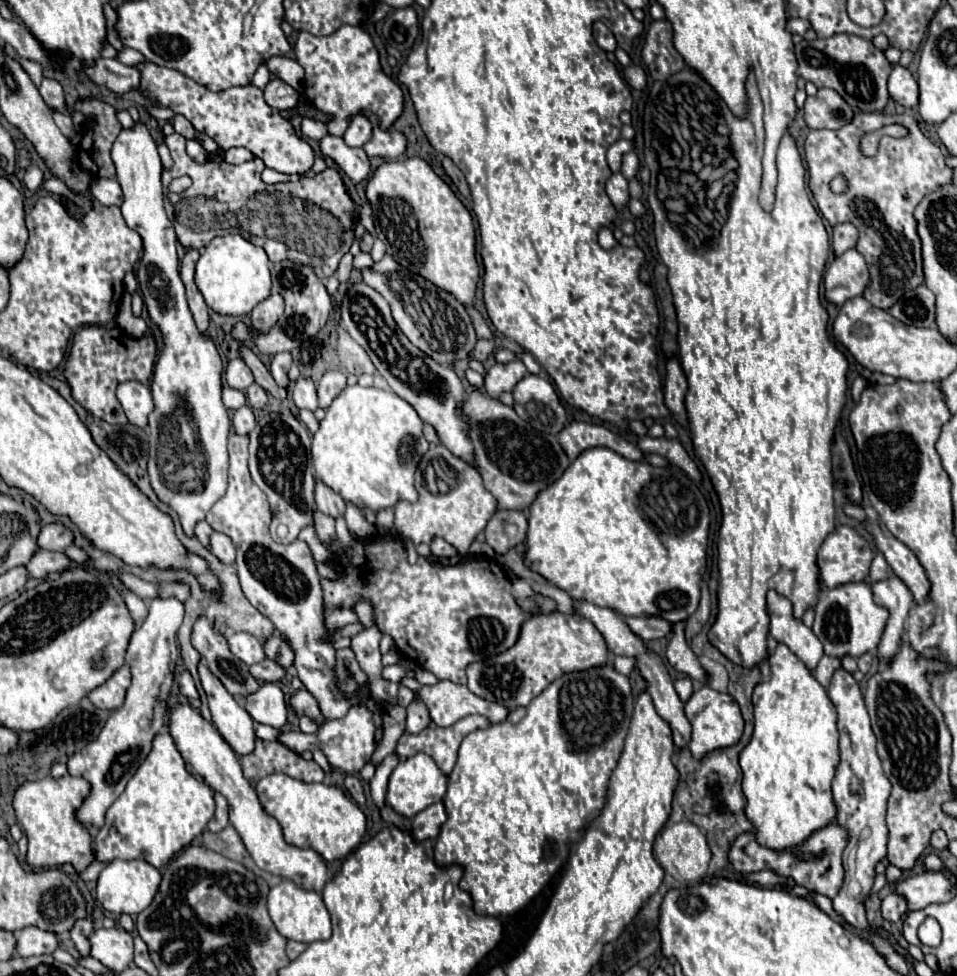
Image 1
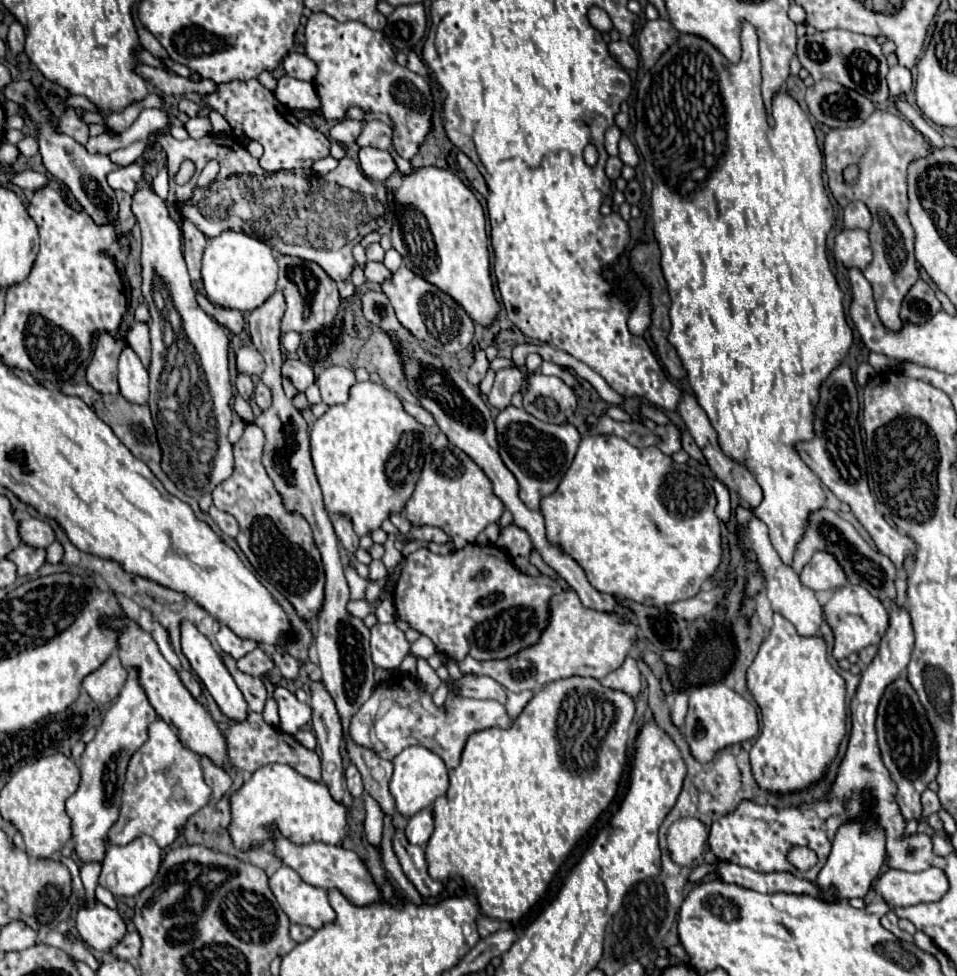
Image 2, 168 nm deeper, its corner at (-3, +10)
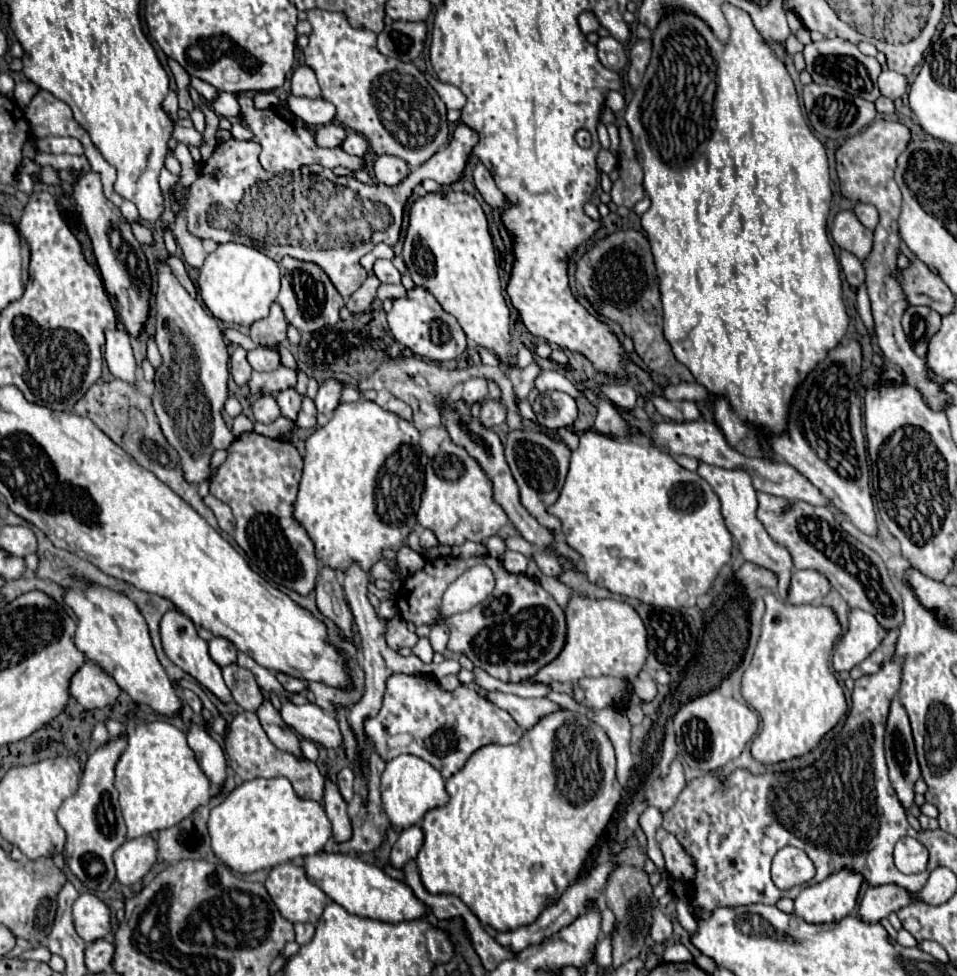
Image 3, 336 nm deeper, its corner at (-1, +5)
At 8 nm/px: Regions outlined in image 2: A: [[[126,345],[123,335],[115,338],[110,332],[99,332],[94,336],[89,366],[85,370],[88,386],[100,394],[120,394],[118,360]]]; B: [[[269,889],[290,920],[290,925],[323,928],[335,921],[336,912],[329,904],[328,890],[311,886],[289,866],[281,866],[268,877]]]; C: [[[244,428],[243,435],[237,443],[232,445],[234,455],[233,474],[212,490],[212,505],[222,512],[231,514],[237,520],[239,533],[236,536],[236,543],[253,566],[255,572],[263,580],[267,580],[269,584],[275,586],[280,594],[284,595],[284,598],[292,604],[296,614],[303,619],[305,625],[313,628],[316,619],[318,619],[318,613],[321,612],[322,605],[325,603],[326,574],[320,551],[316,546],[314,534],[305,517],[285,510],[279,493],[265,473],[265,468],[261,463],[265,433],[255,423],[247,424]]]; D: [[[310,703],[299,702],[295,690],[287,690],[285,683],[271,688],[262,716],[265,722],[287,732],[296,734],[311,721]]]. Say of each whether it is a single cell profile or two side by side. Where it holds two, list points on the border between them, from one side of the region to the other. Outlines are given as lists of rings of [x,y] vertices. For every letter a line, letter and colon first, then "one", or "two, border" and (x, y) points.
A: one
B: one
C: one
D: two, border (270, 692), (271, 697), (276, 703), (279, 719), (278, 726)

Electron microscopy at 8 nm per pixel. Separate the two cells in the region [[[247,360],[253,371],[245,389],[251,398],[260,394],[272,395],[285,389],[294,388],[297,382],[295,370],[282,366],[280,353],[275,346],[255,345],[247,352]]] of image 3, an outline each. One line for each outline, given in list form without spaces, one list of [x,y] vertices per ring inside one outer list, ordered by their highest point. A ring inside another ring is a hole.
[[[255,345],[252,351],[247,352],[247,360],[254,371],[275,371],[282,366],[279,350],[275,346]]]
[[[279,366],[275,371],[269,372],[253,370],[245,389],[249,389],[251,398],[260,396],[260,394],[275,396],[280,391],[294,388],[295,382],[297,382],[297,373],[295,373],[295,370]]]

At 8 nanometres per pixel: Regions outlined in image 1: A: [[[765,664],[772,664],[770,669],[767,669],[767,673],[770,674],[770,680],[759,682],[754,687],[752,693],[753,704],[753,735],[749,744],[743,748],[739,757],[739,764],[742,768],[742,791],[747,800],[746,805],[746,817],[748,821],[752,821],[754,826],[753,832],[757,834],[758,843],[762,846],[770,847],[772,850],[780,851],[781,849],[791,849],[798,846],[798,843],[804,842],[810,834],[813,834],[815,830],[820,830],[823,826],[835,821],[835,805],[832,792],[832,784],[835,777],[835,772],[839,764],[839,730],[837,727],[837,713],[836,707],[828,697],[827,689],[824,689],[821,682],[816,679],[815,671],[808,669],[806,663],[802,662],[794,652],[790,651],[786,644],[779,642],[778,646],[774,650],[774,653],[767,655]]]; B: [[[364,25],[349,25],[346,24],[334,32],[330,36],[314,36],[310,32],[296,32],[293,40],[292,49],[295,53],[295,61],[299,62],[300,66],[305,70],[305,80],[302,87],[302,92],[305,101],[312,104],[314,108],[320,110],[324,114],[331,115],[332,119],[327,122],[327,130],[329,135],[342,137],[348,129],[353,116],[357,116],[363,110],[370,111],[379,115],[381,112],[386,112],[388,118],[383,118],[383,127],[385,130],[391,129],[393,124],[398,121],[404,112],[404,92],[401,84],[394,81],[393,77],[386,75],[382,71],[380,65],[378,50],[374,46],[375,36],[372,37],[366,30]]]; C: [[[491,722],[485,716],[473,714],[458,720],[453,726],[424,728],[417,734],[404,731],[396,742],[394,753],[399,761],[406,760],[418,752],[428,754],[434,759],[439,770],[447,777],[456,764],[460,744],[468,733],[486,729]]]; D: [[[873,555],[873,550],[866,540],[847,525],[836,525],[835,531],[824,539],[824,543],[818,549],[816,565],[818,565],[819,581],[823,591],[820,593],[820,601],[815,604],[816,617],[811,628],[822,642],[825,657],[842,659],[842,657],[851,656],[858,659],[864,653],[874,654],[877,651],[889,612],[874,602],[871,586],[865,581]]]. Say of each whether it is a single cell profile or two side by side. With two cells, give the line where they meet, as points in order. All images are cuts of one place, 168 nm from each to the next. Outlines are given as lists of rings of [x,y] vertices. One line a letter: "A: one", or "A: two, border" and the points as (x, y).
A: one
B: one
C: one
D: two, border (864, 581), (849, 581), (835, 587), (823, 589)

